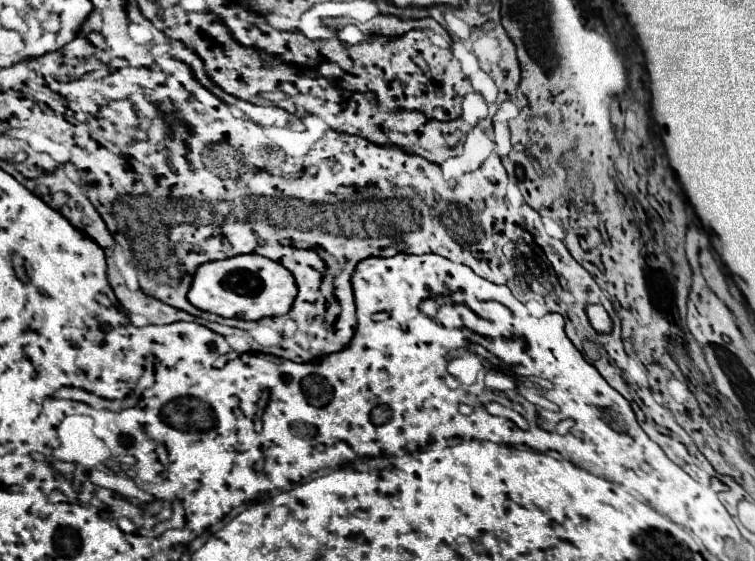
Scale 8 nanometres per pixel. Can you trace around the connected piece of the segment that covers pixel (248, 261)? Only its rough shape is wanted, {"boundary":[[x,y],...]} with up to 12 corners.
{"boundary":[[262,255],[196,269],[188,301],[258,321],[286,315],[294,275]]}

